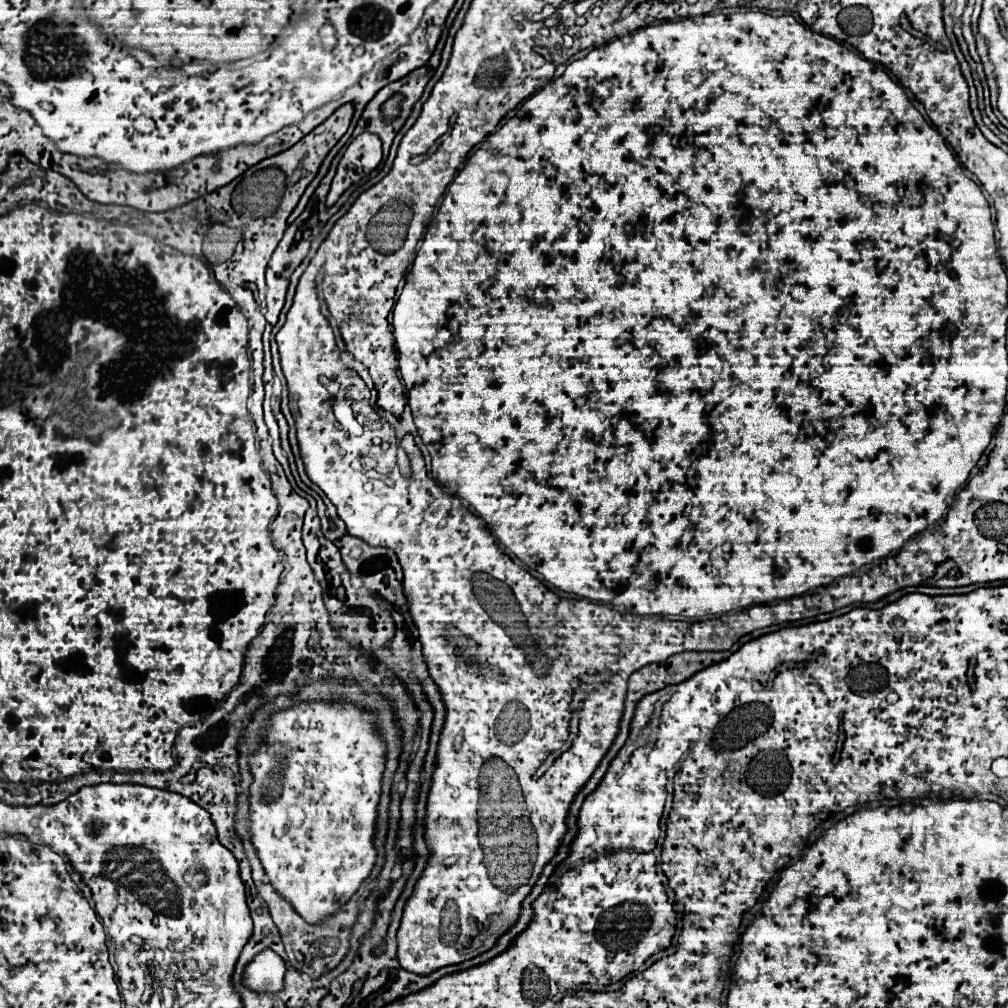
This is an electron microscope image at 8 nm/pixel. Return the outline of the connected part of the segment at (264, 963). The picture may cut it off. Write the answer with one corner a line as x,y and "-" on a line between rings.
272,950
260,952
244,972
244,984
256,992
280,992
286,964

